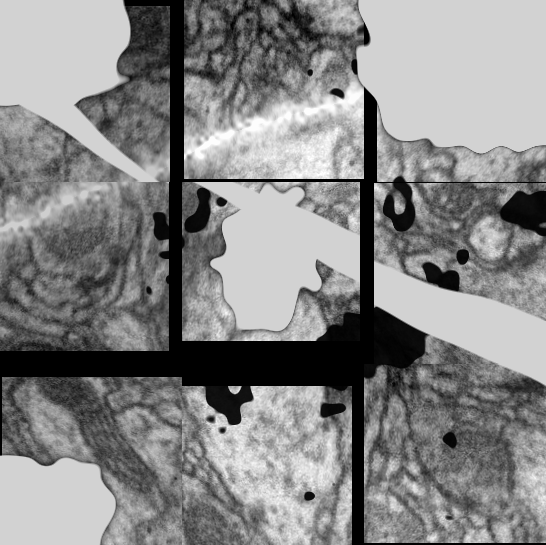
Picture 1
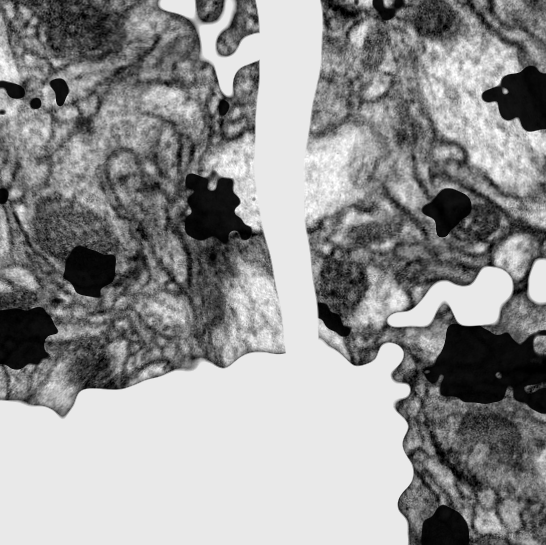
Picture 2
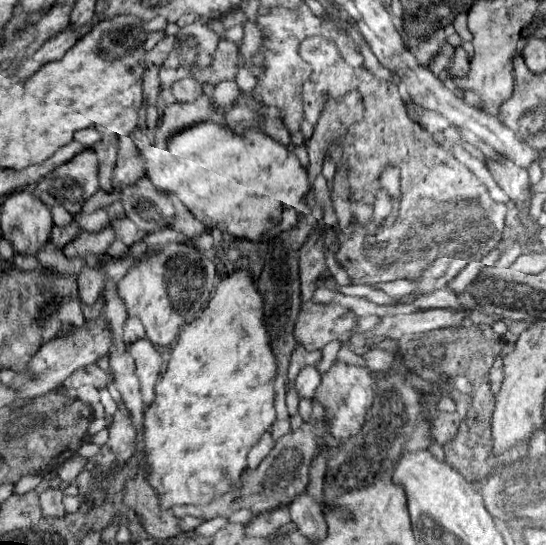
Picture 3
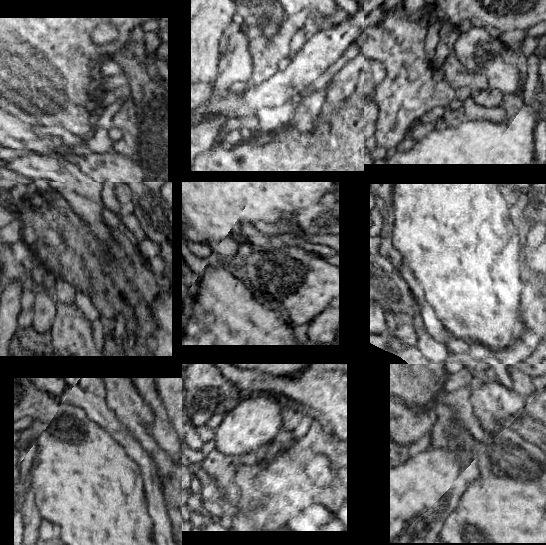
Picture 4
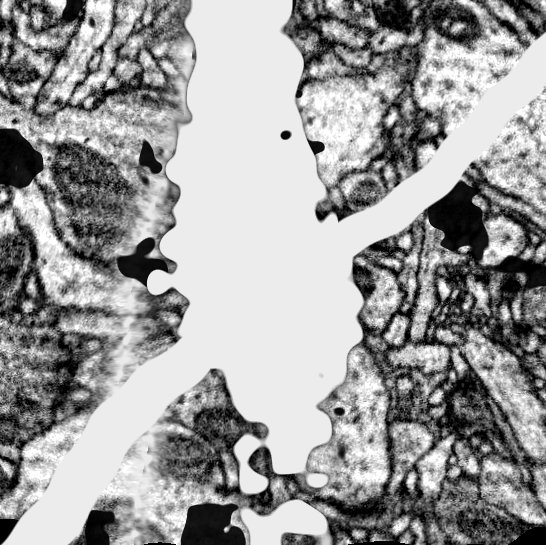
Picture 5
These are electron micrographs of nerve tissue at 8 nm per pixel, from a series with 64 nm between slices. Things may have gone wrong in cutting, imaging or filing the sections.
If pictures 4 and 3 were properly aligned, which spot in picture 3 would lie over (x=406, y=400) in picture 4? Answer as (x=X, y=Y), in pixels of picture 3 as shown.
(x=441, y=387)

